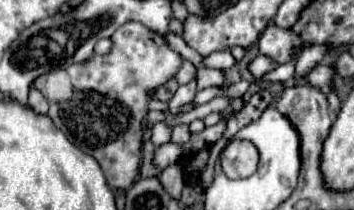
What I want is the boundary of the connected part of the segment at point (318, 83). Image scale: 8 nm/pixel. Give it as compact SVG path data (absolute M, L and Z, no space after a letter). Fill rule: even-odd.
M315 65L307 75L305 81L313 87L325 87L329 85L333 79L333 69L329 65Z

